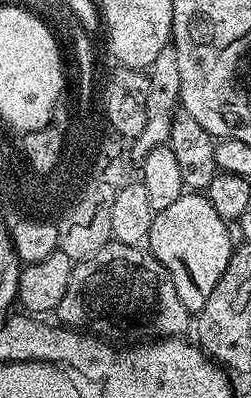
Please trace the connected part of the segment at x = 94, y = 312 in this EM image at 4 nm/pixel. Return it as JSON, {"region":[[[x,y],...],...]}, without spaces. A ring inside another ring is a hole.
{"region":[[[109,243],[97,254],[72,266],[66,295],[54,314],[59,324],[107,339],[112,343],[136,343],[141,339],[180,337],[188,329],[188,308],[174,291],[174,279],[147,248]]]}

